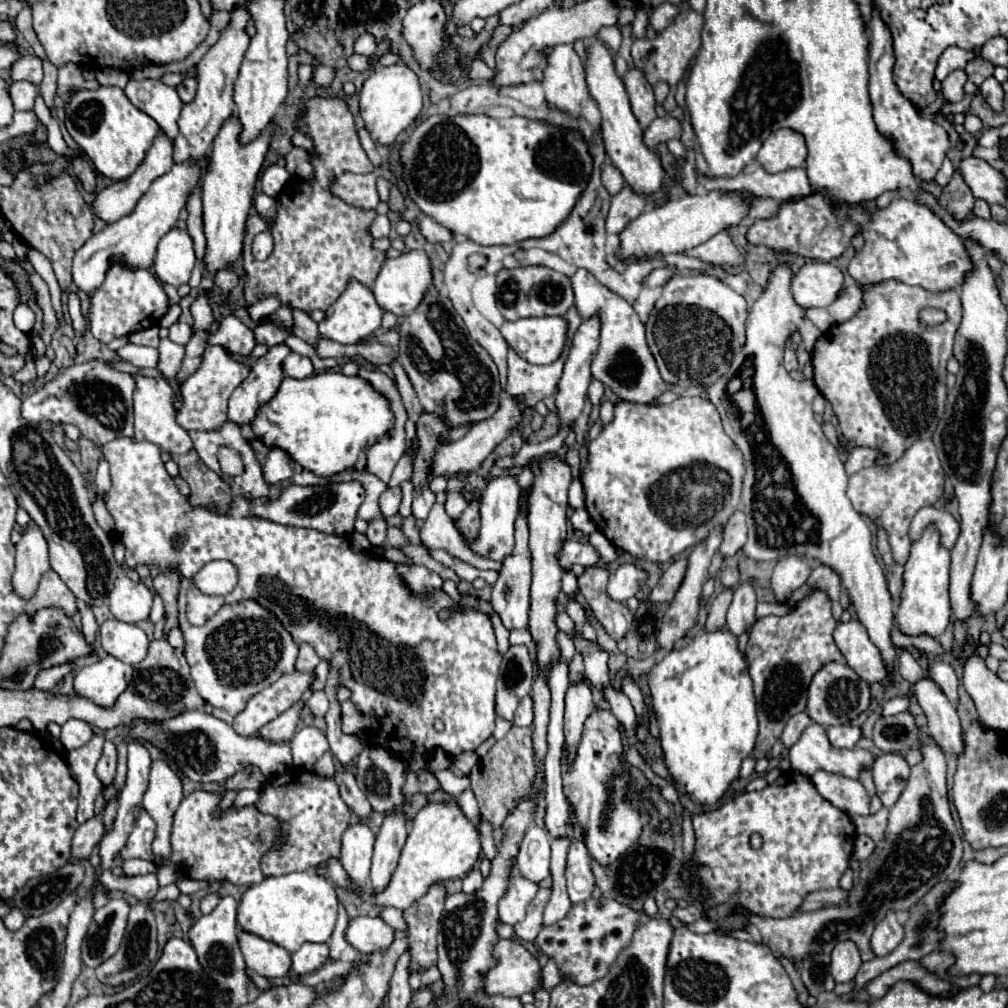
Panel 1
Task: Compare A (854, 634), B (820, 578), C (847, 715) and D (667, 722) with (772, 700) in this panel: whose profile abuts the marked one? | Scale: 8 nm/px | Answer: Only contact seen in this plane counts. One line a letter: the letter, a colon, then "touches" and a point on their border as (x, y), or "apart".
A: touches (836, 643)
B: touches (830, 602)
C: touches (812, 677)
D: touches (755, 704)

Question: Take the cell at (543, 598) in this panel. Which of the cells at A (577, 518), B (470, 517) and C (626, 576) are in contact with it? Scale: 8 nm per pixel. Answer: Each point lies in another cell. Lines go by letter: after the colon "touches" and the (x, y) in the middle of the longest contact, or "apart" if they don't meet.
A: touches (568, 519)
B: apart
C: apart

